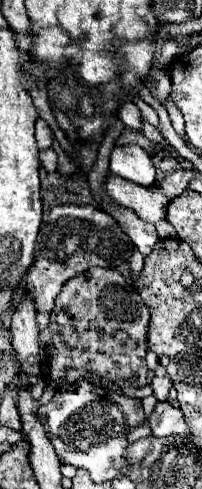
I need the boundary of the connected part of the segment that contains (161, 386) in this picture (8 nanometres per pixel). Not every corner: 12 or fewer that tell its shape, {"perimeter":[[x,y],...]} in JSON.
{"perimeter":[[170,378],[150,382],[158,402],[166,402],[172,388]]}

